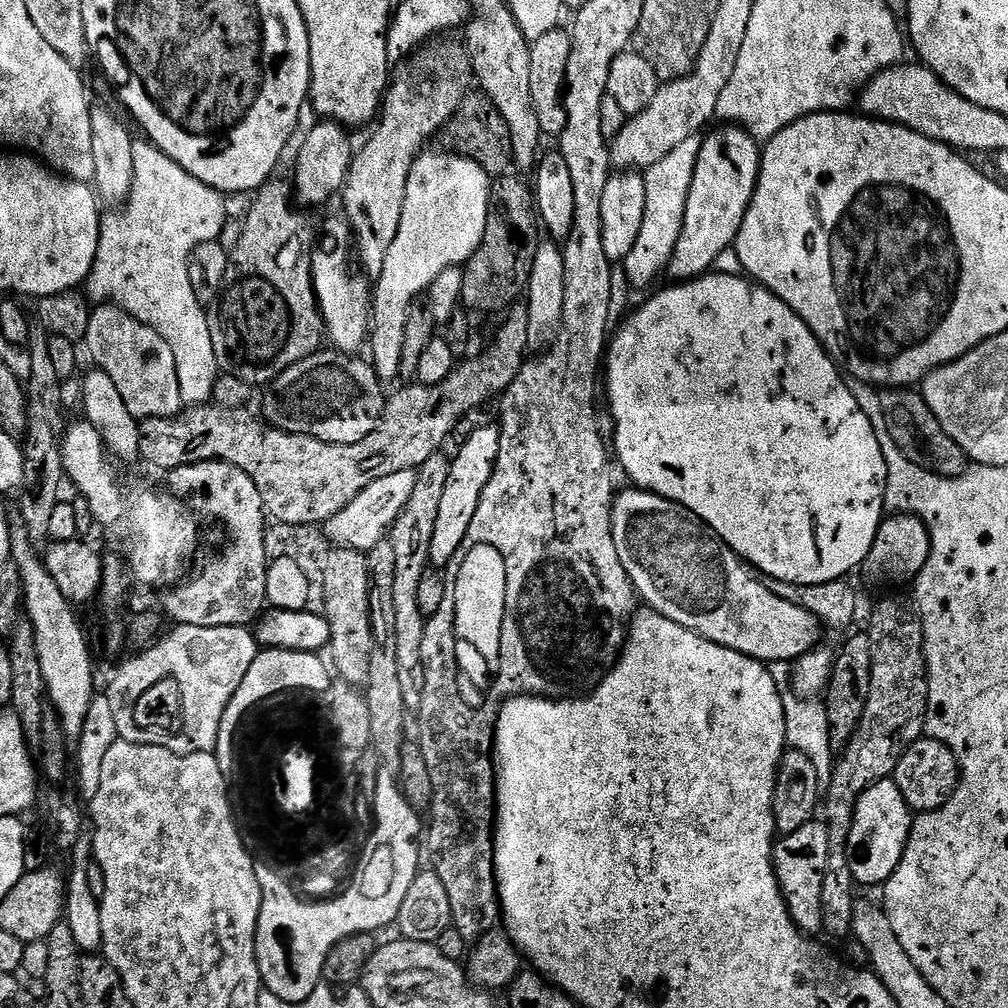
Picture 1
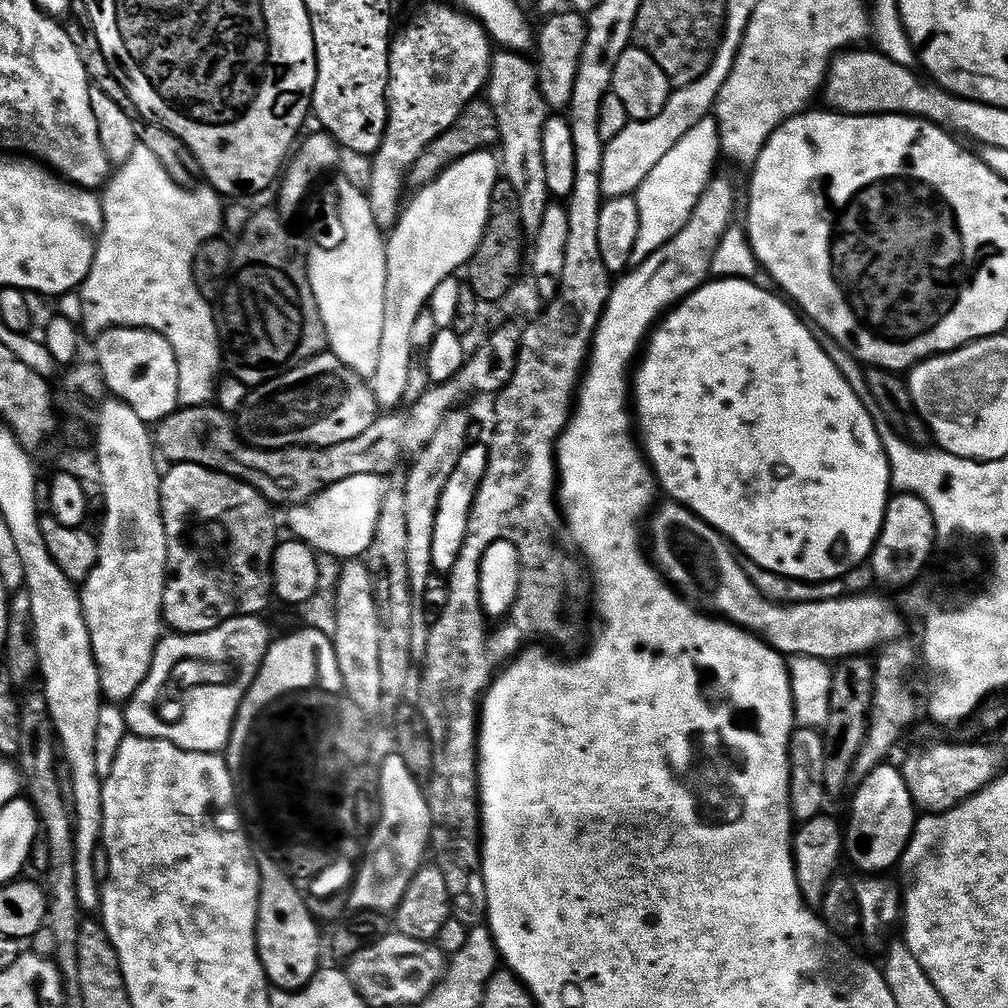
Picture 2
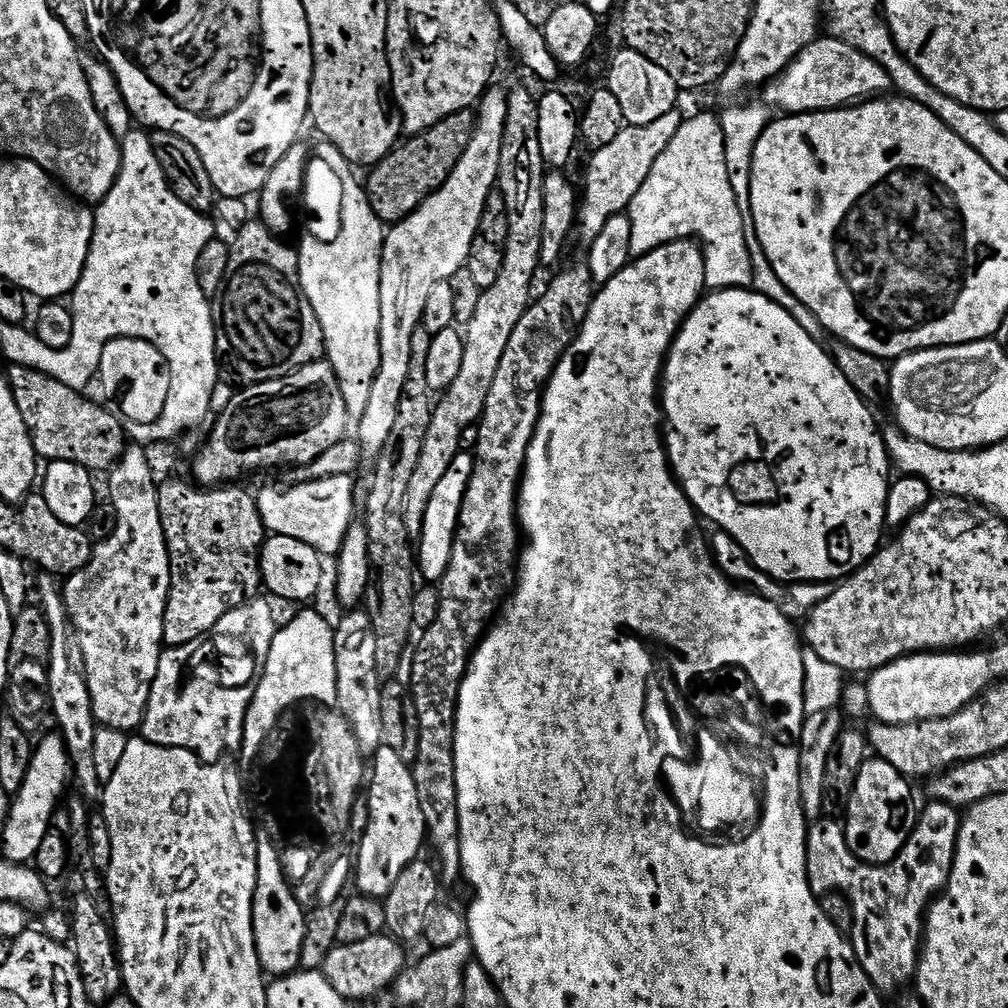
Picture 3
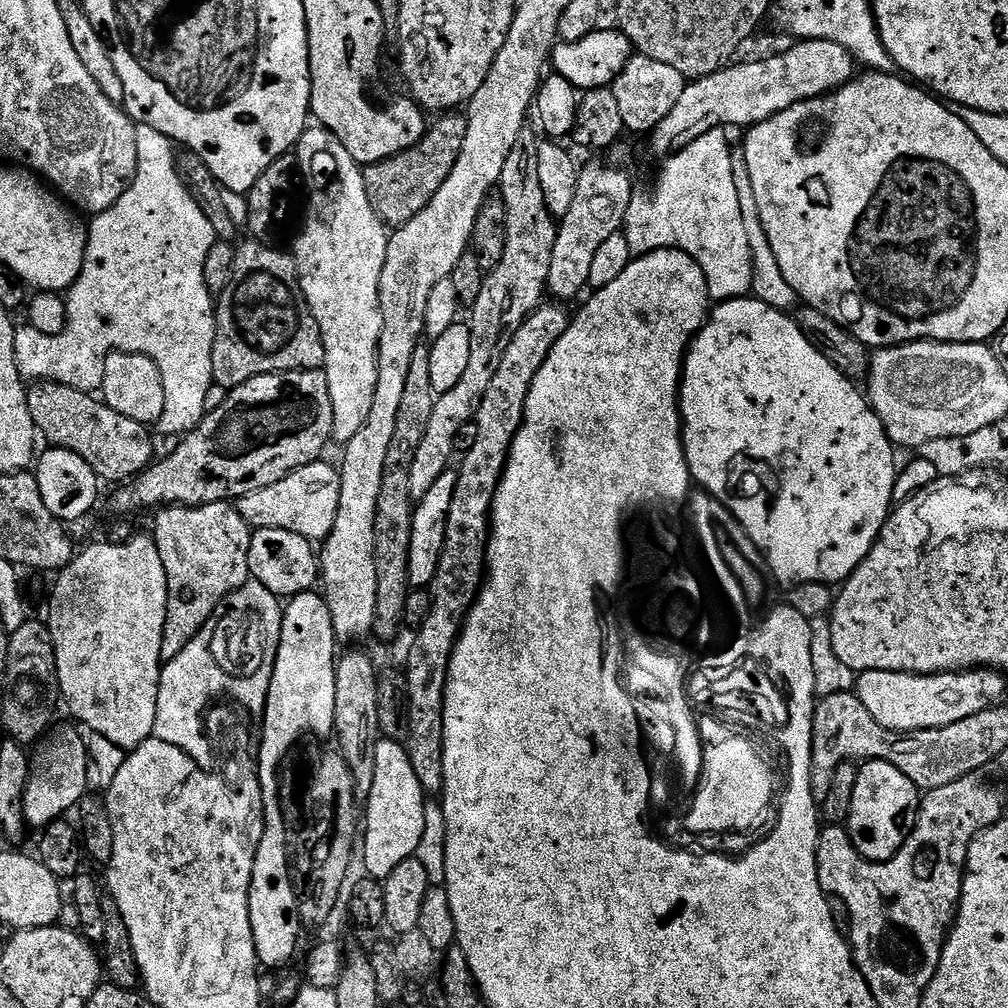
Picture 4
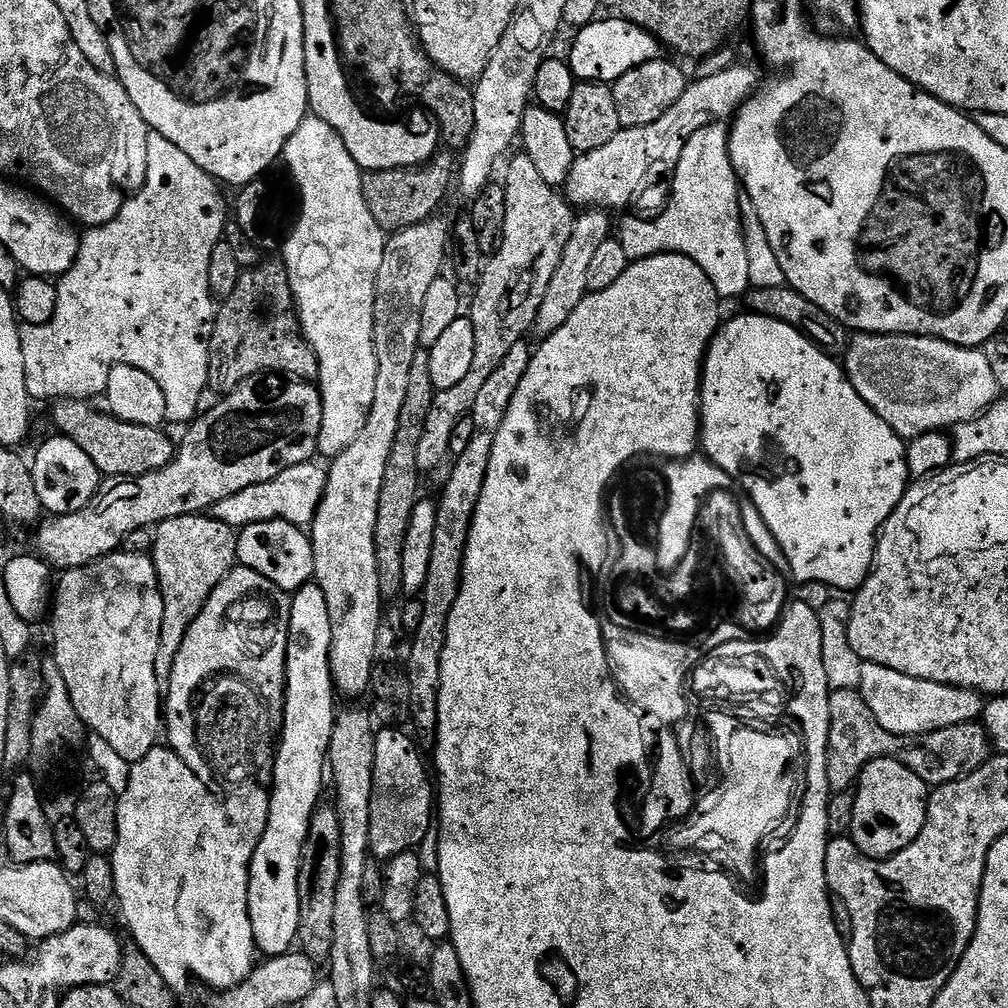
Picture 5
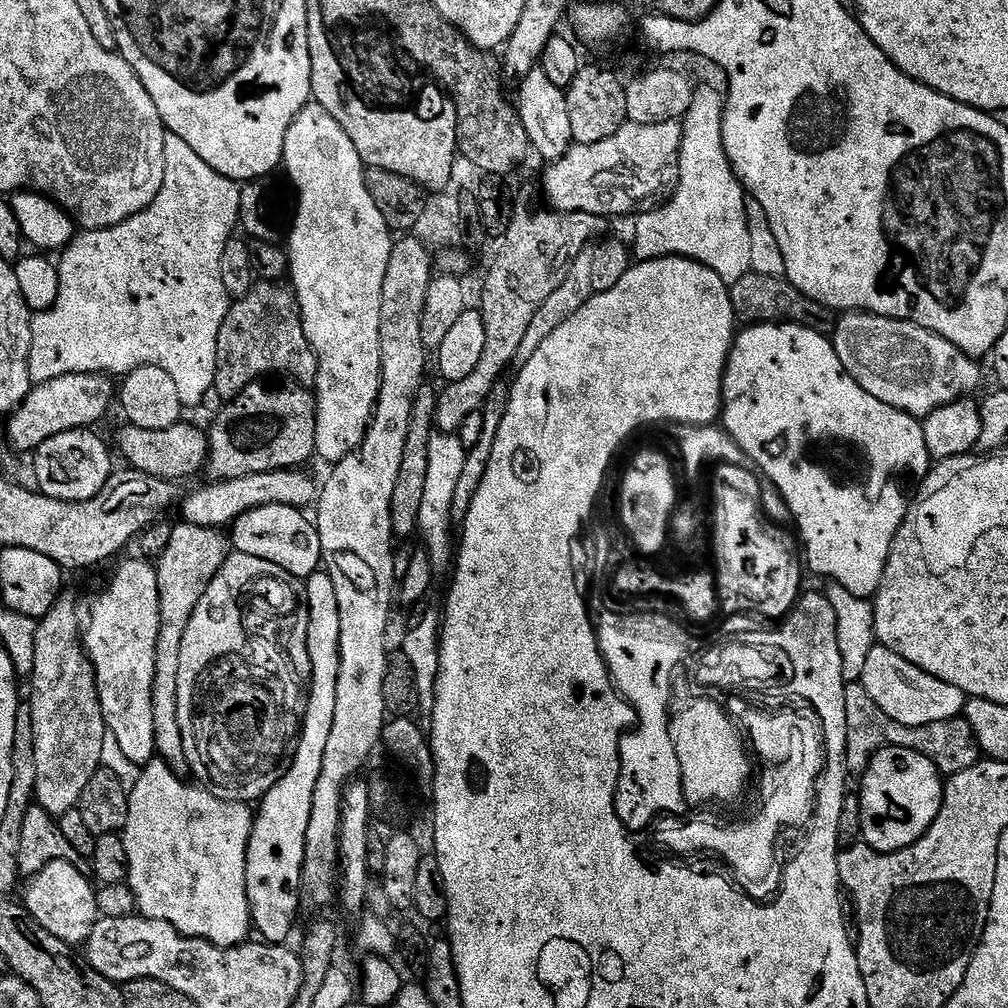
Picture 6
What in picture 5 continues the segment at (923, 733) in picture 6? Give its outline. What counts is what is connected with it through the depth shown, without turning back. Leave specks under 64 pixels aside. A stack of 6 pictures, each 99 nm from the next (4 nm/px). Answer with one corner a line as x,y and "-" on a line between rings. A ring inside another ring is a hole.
855,688
835,690
830,695
830,722
826,726
826,753
828,756
828,791
849,791
857,783
858,774
872,760
898,759
908,769
919,771
919,774
930,786
949,784
969,776
974,770
982,767
990,759
990,741
980,722
959,724
929,732
925,737
916,739
910,736
898,736
885,730
876,721
-
920,744
926,756
920,761
-
989,748
989,752
988,752

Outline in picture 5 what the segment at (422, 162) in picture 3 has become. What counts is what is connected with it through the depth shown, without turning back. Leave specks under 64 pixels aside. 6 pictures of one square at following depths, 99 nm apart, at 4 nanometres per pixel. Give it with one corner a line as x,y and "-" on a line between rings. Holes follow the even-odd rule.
441,155
433,158
419,170
410,168
391,168
385,172
364,172
362,190
374,222
385,233
395,234
403,228
412,228
423,220
433,219
437,215
436,207
444,200
444,184
453,183
454,160

